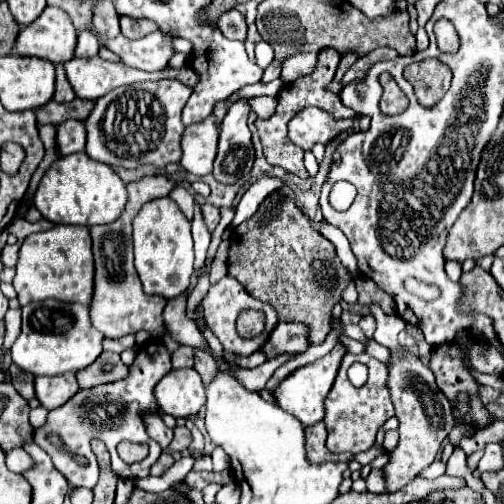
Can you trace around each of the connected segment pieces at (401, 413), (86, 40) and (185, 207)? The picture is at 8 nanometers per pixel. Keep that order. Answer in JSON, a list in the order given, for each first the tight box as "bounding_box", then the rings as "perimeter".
[{"bounding_box":[385,353,455,491],"perimeter":[[[407,353],[407,357],[391,355],[393,363],[389,365],[389,391],[395,405],[395,415],[399,419],[399,445],[393,453],[389,453],[391,463],[385,467],[385,479],[387,479],[387,491],[401,489],[409,481],[417,477],[417,473],[425,467],[429,467],[439,449],[441,443],[447,439],[449,431],[455,425],[451,405],[447,397],[439,391],[435,383],[435,375],[427,365],[419,361],[419,357]]]},{"bounding_box":[75,31,99,57],"perimeter":[[[81,31],[77,37],[75,55],[77,57],[93,57],[93,55],[97,55],[97,51],[99,51],[99,41],[91,33]]]},{"bounding_box":[169,187,195,221],"perimeter":[[[177,187],[177,189],[173,189],[169,193],[169,197],[179,205],[179,209],[185,213],[185,217],[189,221],[193,221],[193,215],[195,215],[195,199],[193,199],[193,195],[187,189]]]}]

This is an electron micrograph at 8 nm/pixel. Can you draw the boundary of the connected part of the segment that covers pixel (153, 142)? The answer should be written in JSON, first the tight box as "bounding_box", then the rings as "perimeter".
{"bounding_box":[85,79,191,169],"perimeter":[[[171,79],[143,81],[113,89],[95,101],[91,115],[85,119],[85,153],[95,161],[125,169],[137,169],[141,165],[165,167],[167,163],[177,163],[181,159],[181,135],[185,131],[181,109],[191,93],[191,87]]]}

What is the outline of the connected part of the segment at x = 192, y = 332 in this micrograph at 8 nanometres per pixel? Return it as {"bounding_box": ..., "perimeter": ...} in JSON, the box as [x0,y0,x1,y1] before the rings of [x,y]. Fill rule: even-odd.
{"bounding_box":[163,291,213,355],"perimeter":[[[187,291],[181,293],[179,297],[167,301],[163,317],[165,317],[165,325],[167,325],[169,335],[181,345],[205,349],[205,351],[209,351],[209,355],[213,355],[213,349],[207,345],[207,341],[203,339],[201,331],[195,327],[193,321],[187,319],[185,307],[187,307]]]}

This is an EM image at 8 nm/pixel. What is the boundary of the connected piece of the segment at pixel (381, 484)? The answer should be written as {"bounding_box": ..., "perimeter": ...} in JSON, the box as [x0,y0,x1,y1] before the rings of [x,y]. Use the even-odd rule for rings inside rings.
{"bounding_box":[366,469,386,494],"perimeter":[[[373,469],[366,479],[368,492],[381,494],[386,491],[384,472],[382,469]]]}

